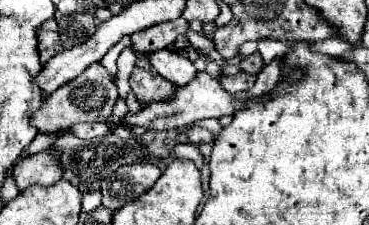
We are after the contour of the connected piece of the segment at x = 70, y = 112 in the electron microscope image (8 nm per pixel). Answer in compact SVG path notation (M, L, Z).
M95 62L73 82L67 82L65 86L57 88L53 94L49 94L49 98L43 100L43 106L33 114L31 122L39 132L65 134L77 122L107 122L117 98L119 98L119 94L117 94L113 76L107 72L107 68L101 62Z

